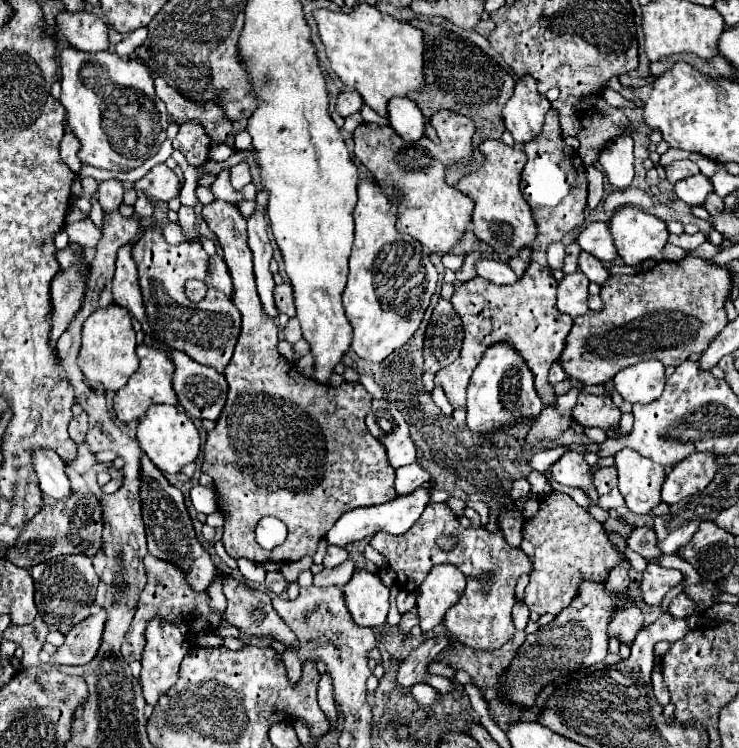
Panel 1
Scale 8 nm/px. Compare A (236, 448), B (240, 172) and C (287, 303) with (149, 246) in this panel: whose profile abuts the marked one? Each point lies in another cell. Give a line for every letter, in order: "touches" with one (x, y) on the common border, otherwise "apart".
A: touches (239, 331)
B: apart
C: apart

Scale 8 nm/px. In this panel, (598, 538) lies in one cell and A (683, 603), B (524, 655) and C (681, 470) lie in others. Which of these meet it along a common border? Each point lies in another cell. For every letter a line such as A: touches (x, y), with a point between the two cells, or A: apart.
A: apart
B: touches (578, 592)
C: apart

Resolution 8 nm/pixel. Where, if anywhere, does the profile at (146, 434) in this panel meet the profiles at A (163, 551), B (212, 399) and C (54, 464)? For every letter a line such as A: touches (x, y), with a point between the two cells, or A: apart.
A: touches (153, 463)
B: touches (185, 411)
C: apart

